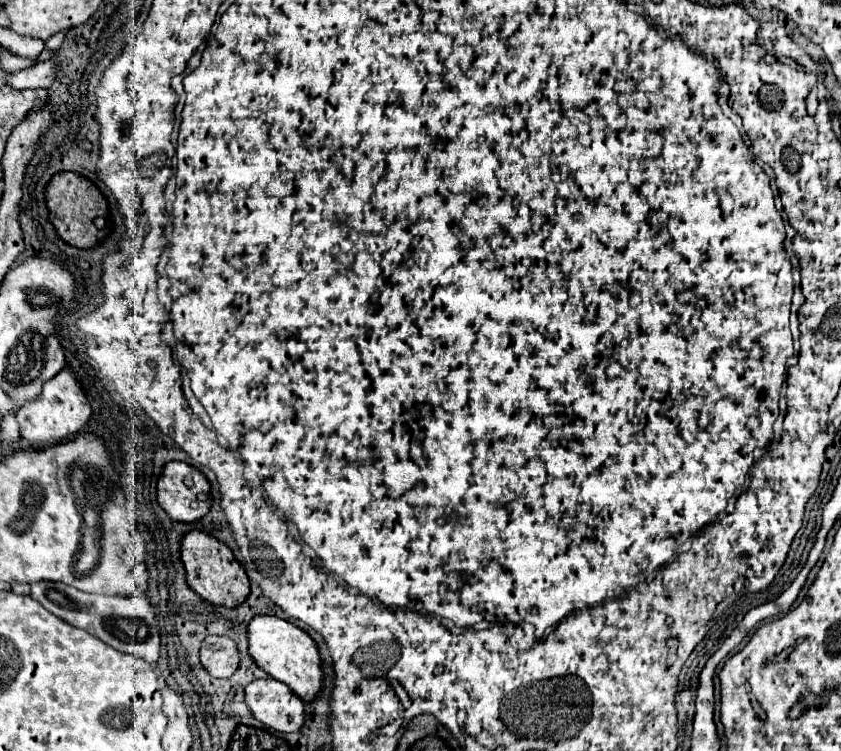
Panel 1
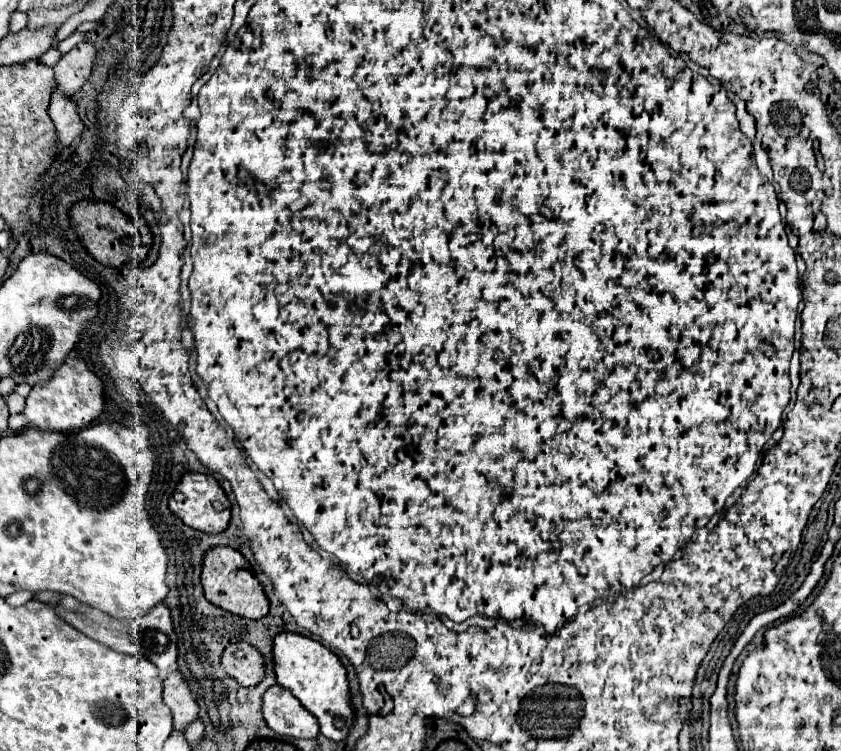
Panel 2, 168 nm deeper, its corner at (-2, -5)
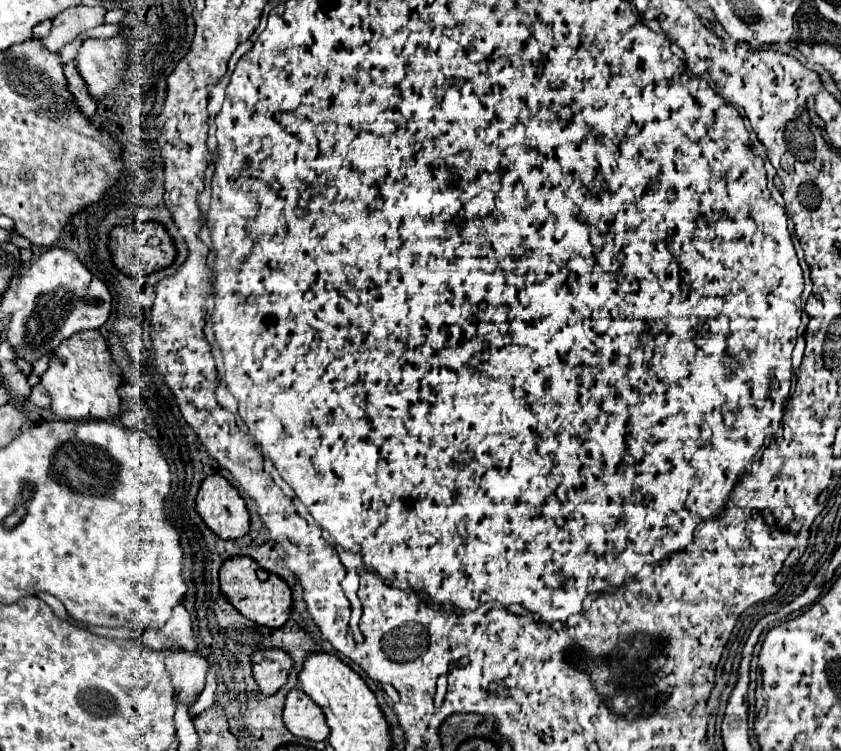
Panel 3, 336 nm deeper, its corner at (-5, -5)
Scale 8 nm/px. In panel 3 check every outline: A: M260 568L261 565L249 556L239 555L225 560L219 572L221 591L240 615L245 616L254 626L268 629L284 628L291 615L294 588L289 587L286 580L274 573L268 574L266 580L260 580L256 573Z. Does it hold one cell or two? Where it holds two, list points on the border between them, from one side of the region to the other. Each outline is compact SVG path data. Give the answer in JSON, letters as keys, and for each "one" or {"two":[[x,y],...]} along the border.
{"A":"one"}

